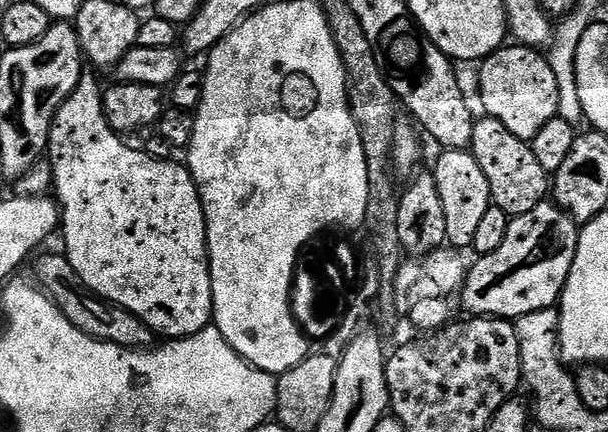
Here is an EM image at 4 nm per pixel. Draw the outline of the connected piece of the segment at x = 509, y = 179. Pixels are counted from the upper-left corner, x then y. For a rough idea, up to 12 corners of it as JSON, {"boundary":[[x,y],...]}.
{"boundary":[[499,120],[474,121],[471,153],[510,219],[546,201],[550,175]]}

